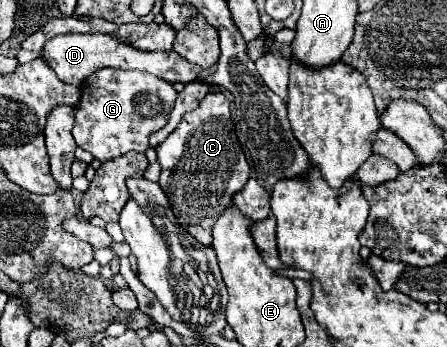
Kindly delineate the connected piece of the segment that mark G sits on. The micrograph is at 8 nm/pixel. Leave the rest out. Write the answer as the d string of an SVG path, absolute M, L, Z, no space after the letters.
M95 70L81 84L81 102L75 108L73 138L79 148L91 152L97 160L109 162L125 152L145 152L149 136L161 130L175 106L177 92L163 78L137 70Z

